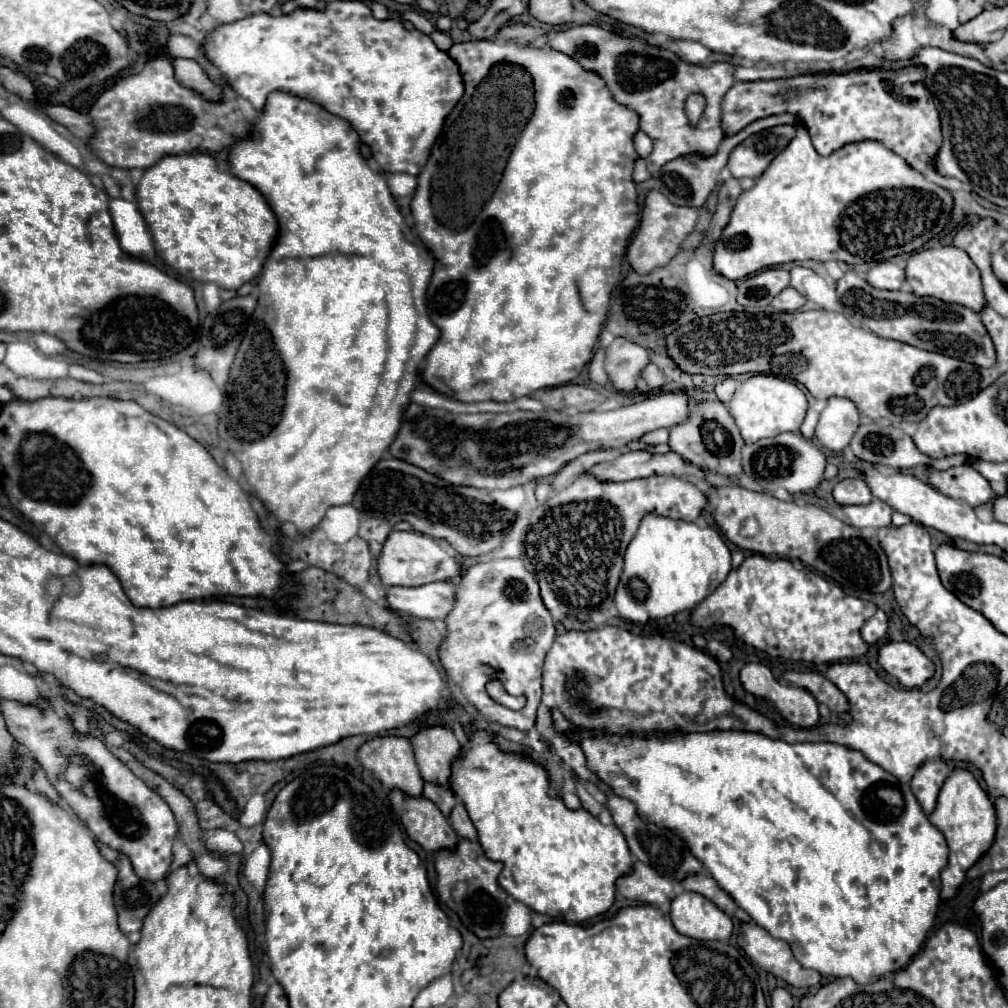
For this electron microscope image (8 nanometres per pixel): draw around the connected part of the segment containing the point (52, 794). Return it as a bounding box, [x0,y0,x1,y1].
[27,770,59,800]

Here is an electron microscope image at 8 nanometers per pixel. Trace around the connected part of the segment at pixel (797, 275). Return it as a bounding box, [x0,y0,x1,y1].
[791,266,813,294]

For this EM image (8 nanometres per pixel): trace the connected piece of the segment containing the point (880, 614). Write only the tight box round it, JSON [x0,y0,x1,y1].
[861,610,887,644]

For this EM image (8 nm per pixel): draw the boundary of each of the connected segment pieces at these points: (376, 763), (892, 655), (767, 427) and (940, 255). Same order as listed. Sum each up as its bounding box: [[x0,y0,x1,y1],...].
[[359,736,423,796],[879,642,935,688],[729,374,807,444],[907,246,987,312]]

